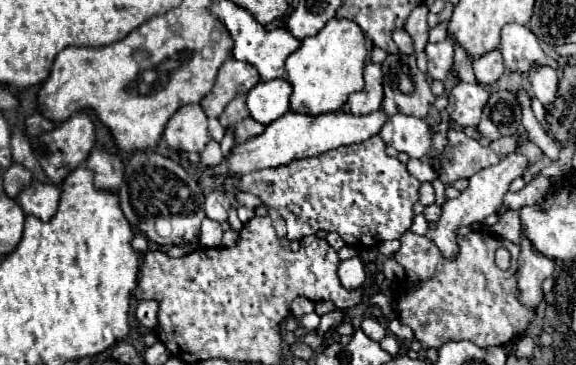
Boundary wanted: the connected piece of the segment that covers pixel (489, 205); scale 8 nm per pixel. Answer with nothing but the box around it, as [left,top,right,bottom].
[431,151,527,257]

